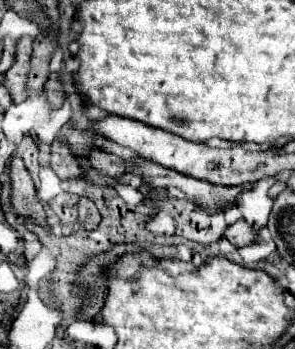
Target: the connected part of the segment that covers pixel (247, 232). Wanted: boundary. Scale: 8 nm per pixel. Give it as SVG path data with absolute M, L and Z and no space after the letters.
M239 219L237 223L233 223L229 229L225 229L223 233L223 239L227 239L229 243L233 243L235 247L245 247L249 245L251 241L255 241L257 233L253 231L251 225L247 225L243 219Z

